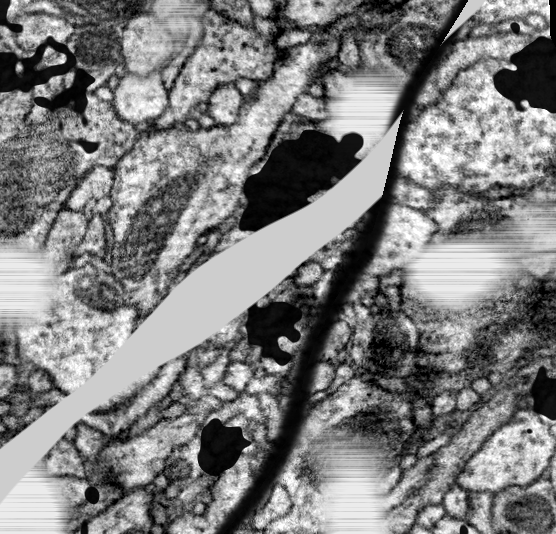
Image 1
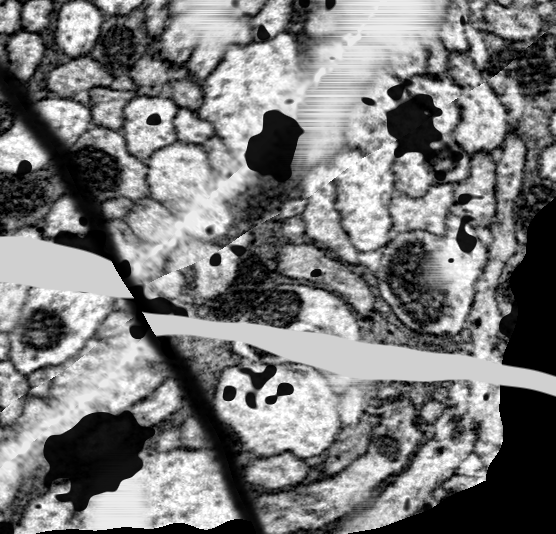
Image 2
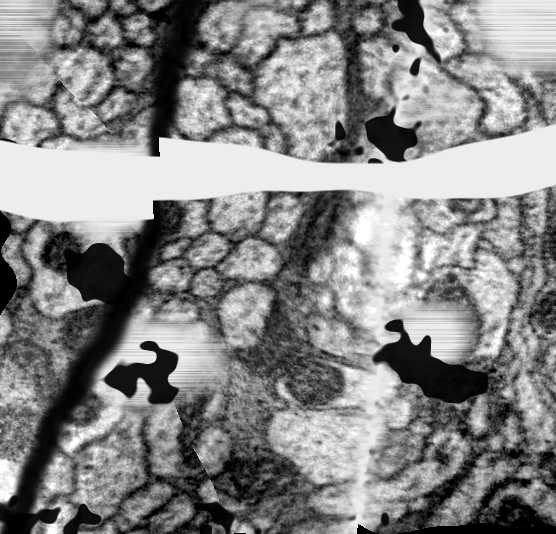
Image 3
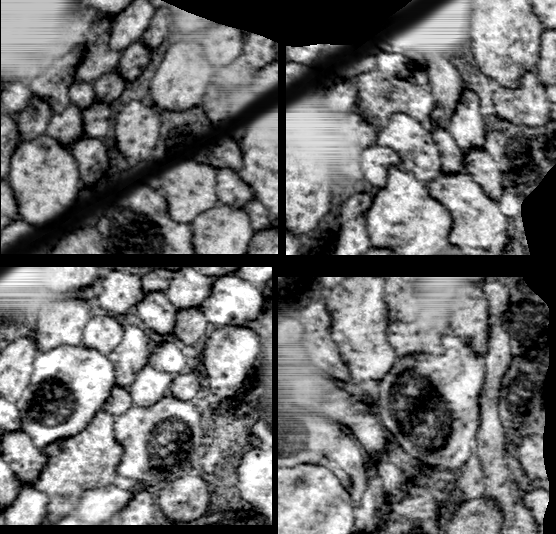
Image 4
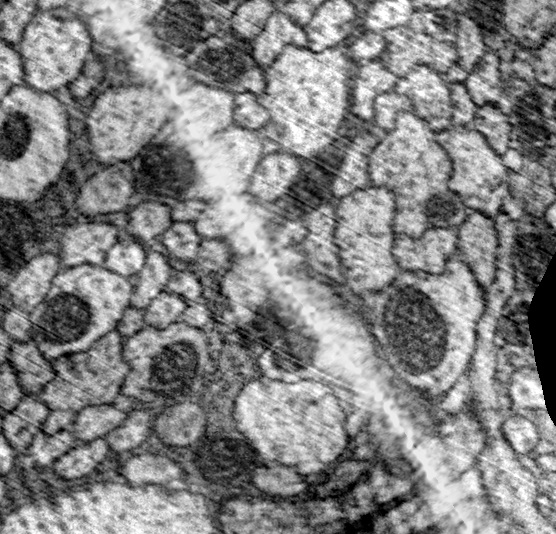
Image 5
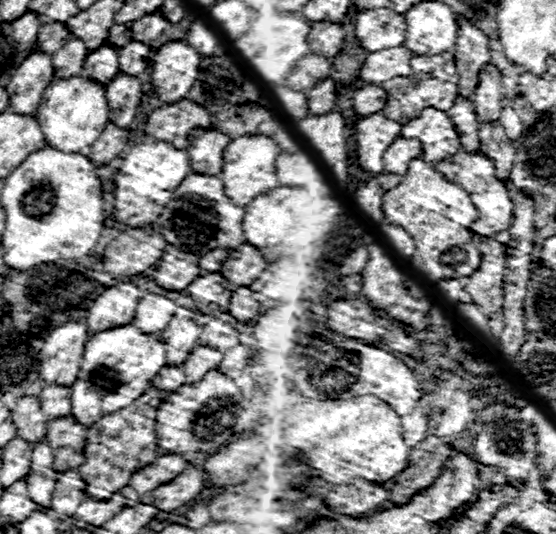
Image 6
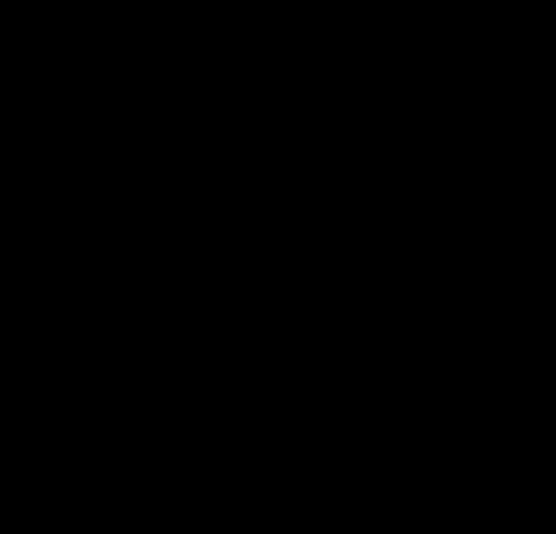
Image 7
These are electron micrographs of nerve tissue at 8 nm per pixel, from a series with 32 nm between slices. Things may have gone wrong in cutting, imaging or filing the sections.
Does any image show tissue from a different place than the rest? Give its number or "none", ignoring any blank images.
1

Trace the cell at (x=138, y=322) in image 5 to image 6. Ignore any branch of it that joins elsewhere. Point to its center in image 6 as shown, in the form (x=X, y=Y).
(x=171, y=378)

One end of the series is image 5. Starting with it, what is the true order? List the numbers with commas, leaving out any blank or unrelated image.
5, 4, 2, 3, 6

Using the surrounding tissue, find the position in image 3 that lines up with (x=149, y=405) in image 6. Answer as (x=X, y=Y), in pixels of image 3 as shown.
(x=132, y=430)

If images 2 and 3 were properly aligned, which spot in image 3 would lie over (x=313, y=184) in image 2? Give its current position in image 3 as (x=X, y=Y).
(x=362, y=226)

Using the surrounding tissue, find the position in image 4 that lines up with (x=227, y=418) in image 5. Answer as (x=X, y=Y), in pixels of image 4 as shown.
(x=231, y=488)

